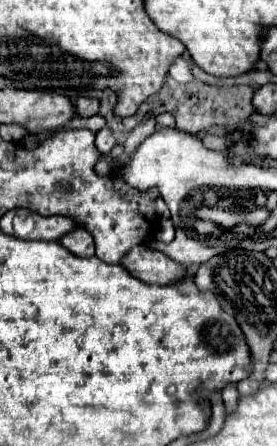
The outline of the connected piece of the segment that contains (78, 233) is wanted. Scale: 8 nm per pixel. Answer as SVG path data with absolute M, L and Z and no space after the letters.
M78 226L70 234L62 236L60 244L66 246L76 256L82 256L82 258L94 256L94 240L92 240L90 232L86 232L82 226Z

